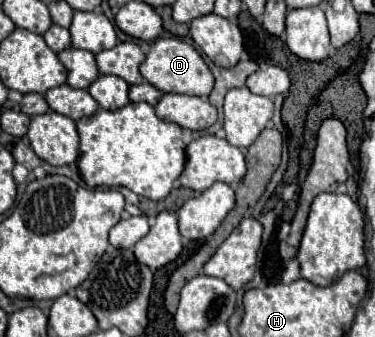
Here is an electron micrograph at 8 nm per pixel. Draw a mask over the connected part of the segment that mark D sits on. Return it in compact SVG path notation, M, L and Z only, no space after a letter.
M179 37L157 38L151 44L151 50L147 54L147 58L143 60L143 64L139 66L141 76L153 84L155 88L159 88L161 92L173 92L173 94L193 94L193 96L209 96L215 84L215 78L209 70L209 66L205 64L205 60L201 58L201 54L187 42Z

